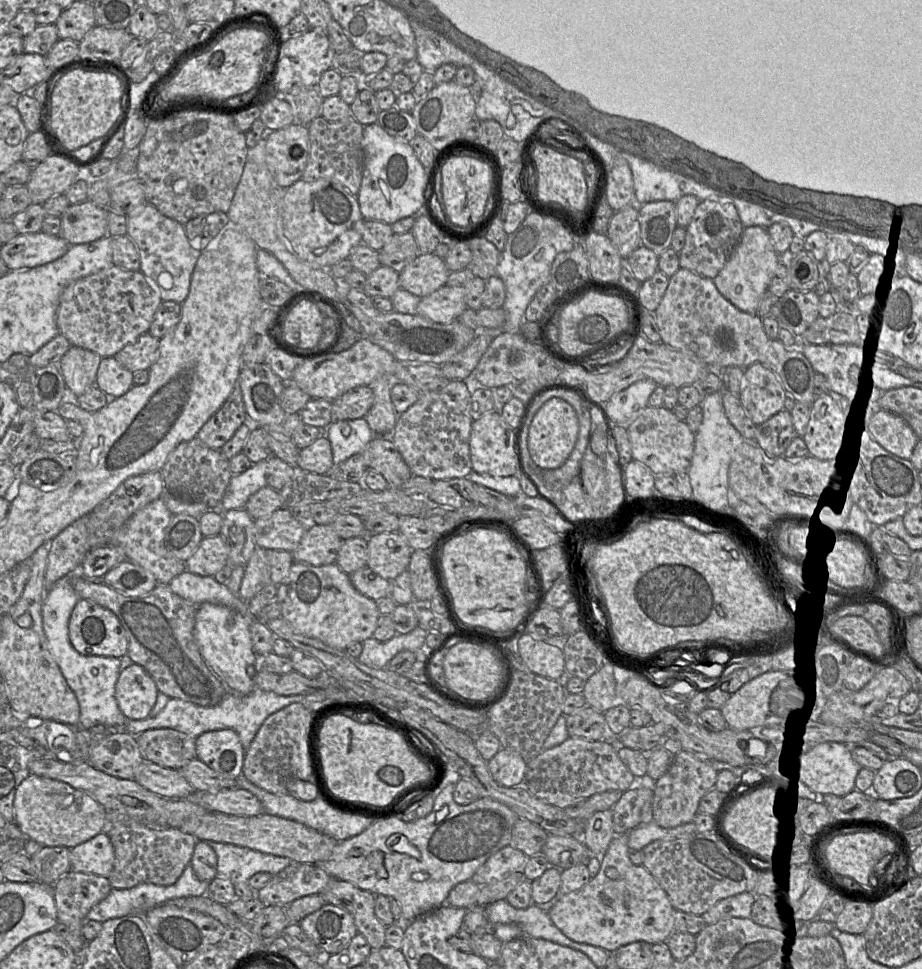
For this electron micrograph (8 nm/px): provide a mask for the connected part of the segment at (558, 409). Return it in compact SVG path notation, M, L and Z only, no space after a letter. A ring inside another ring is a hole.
M561 398L546 401L534 415L528 431L528 451L533 462L542 469L561 467L573 451L579 433L574 408Z

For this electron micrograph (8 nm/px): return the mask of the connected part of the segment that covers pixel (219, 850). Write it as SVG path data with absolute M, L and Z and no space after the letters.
M208 842L217 855L217 877L248 881L258 872L272 876L293 862L289 858L263 853L229 843Z

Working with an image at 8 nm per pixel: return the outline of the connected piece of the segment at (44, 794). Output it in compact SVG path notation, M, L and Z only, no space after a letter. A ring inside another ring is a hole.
M30 774L17 787L13 823L27 840L42 847L71 849L105 831L107 814L104 807L87 793L64 782Z

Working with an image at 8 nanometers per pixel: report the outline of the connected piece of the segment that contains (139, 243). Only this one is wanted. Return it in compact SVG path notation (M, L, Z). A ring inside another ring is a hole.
M148 202L140 204L125 216L127 235L139 252L140 272L156 286L162 301L182 304L189 293L191 276L202 251L190 245L184 225L164 216Z

